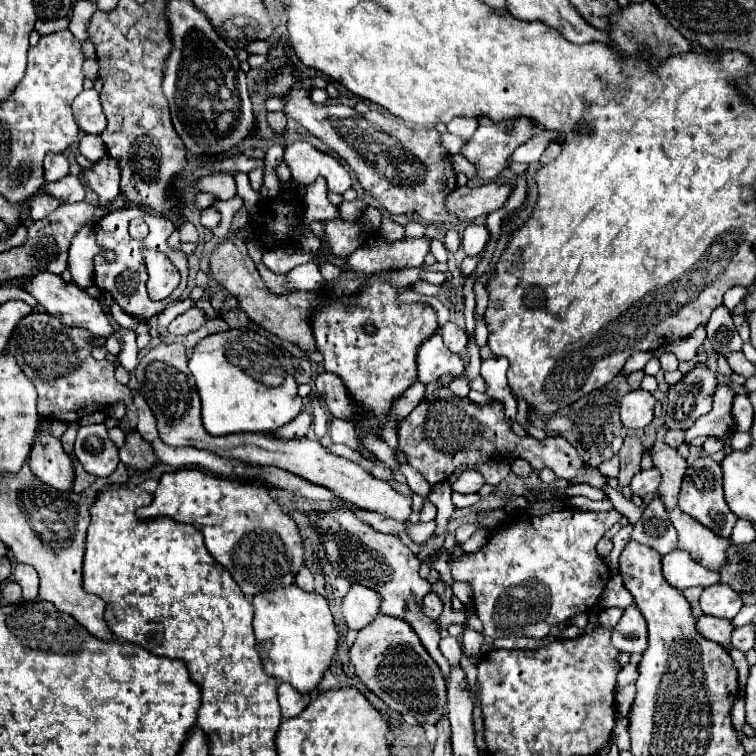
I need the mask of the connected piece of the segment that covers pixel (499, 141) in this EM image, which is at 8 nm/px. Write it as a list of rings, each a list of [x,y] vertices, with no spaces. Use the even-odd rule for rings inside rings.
[[[480,119],[480,125],[476,129],[476,133],[472,135],[470,141],[464,143],[462,147],[462,155],[476,167],[476,177],[478,179],[488,179],[492,181],[502,169],[506,169],[510,163],[510,155],[512,151],[520,145],[526,143],[526,139],[532,137],[532,129],[534,125],[528,123],[528,119],[514,119],[502,125],[494,125],[490,119]]]

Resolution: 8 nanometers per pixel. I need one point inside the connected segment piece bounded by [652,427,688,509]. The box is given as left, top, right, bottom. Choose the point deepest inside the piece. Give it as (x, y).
(671, 466)

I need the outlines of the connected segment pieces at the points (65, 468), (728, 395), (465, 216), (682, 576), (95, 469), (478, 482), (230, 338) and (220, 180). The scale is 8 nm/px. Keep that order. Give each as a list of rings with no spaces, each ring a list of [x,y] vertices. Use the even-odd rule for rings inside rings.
[[[36,435],[28,465],[42,483],[48,483],[48,487],[66,491],[74,485],[74,463],[52,435]]]
[[[718,385],[714,393],[712,411],[696,419],[696,423],[686,431],[686,443],[696,437],[726,437],[734,433],[734,421],[730,413],[732,397],[734,391],[728,385]]]
[[[486,183],[482,187],[458,187],[450,193],[450,215],[458,221],[474,221],[504,205],[510,195],[510,187],[504,183]]]
[[[678,549],[662,557],[662,573],[664,573],[664,579],[680,591],[696,585],[708,587],[718,583],[720,579],[718,573],[700,567],[686,551],[678,551]]]
[[[102,423],[80,427],[74,445],[74,457],[84,471],[96,477],[110,477],[118,465],[118,447],[110,441]]]
[[[466,469],[454,483],[452,483],[452,489],[456,493],[478,493],[480,487],[485,484],[485,480],[480,473],[472,471],[472,469]]]
[[[228,329],[204,337],[192,351],[188,367],[202,399],[202,421],[210,435],[266,433],[286,425],[302,409],[302,397],[292,377],[294,357],[278,357],[272,345],[246,343],[250,331]]]
[[[214,173],[214,175],[198,177],[196,181],[192,181],[192,187],[196,187],[196,191],[200,193],[212,193],[218,199],[236,197],[236,183],[234,183],[234,177],[228,173]]]

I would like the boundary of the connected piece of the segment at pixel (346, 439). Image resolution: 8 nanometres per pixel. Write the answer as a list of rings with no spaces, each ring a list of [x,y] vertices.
[[[330,417],[330,437],[332,437],[334,443],[344,443],[344,445],[348,445],[352,449],[358,449],[354,423],[350,423],[350,421]]]

